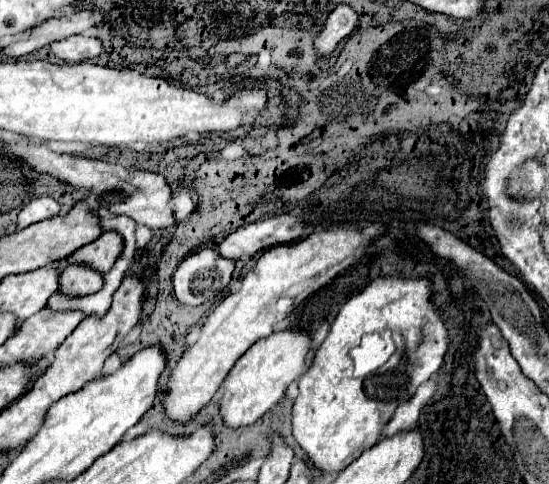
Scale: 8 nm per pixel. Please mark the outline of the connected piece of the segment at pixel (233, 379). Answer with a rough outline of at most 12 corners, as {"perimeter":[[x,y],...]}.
{"perimeter":[[281,330],[249,348],[223,382],[227,428],[277,406],[307,370],[311,336]]}

